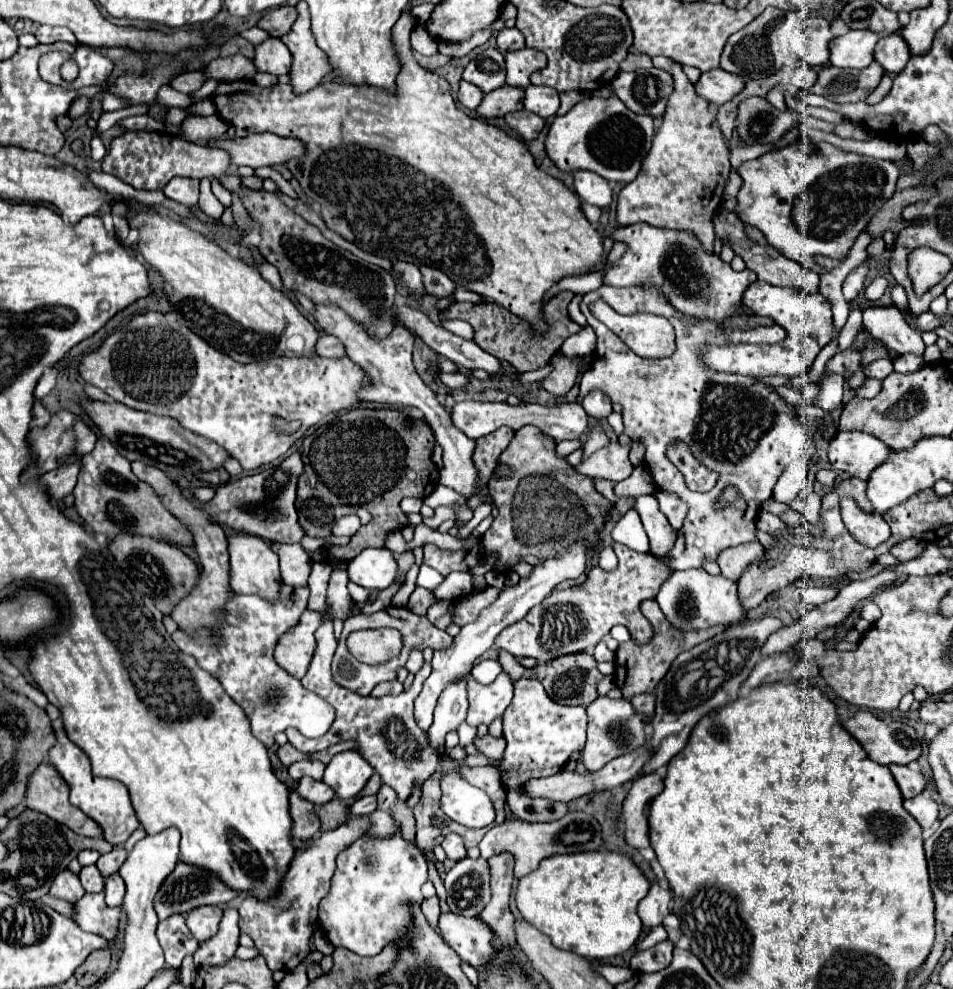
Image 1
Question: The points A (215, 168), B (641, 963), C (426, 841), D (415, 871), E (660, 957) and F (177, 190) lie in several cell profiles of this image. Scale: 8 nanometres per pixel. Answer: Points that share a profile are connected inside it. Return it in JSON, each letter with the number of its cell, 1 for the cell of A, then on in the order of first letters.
{"A":1,"B":2,"C":3,"D":4,"E":2,"F":5}

